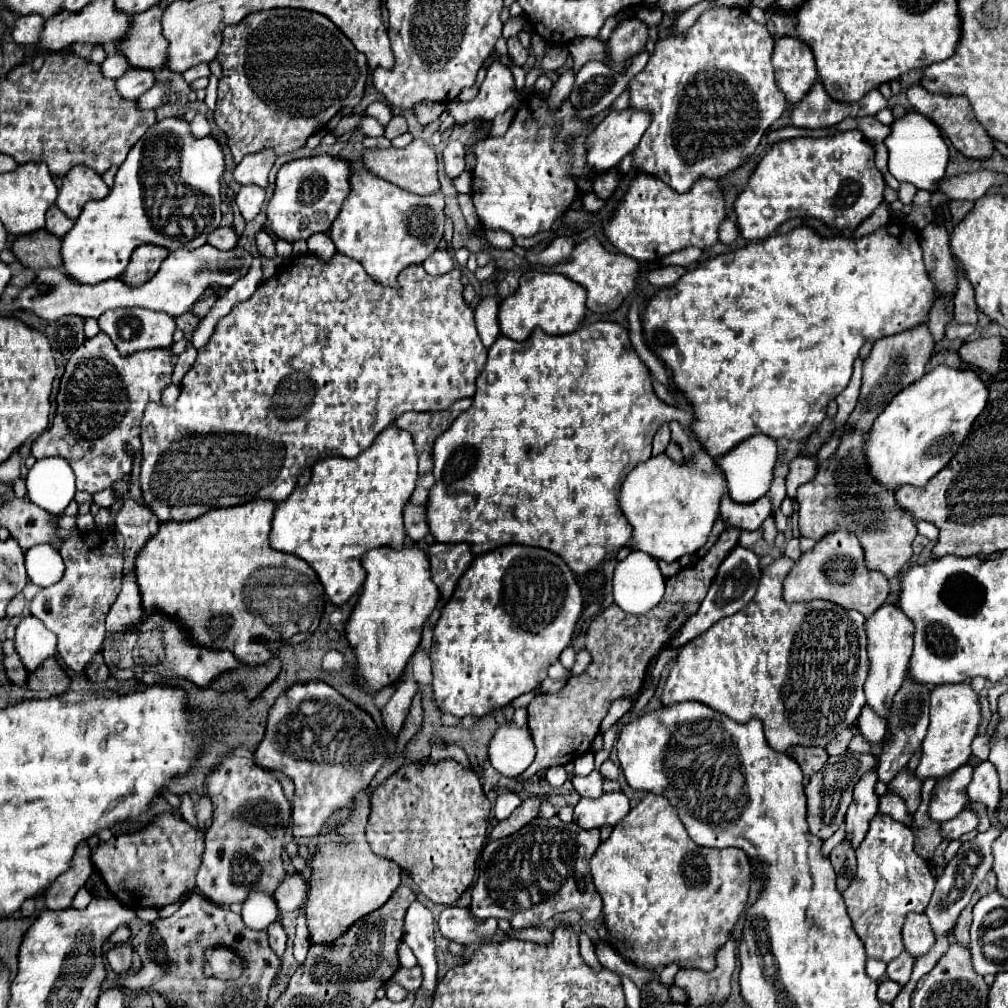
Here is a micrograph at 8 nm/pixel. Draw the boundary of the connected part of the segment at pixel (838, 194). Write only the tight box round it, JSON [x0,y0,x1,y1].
[733,131,885,239]

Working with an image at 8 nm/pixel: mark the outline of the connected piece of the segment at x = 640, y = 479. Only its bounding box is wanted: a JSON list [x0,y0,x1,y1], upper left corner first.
[621,451,729,561]

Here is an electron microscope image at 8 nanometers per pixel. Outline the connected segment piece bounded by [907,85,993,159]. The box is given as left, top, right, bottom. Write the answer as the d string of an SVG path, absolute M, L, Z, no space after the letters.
M913 85L907 89L907 99L909 103L923 113L925 117L931 117L951 139L951 143L967 157L975 157L975 159L983 159L989 157L993 151L993 143L987 135L987 131L977 123L973 109L969 105L969 101L965 97L943 97L943 95L933 95L929 91L925 91L921 85Z

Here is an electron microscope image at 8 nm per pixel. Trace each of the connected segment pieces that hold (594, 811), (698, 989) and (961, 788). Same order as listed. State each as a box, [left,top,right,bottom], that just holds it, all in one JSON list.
[[573,791,629,829],[675,933,737,1007],[929,765,973,823]]

